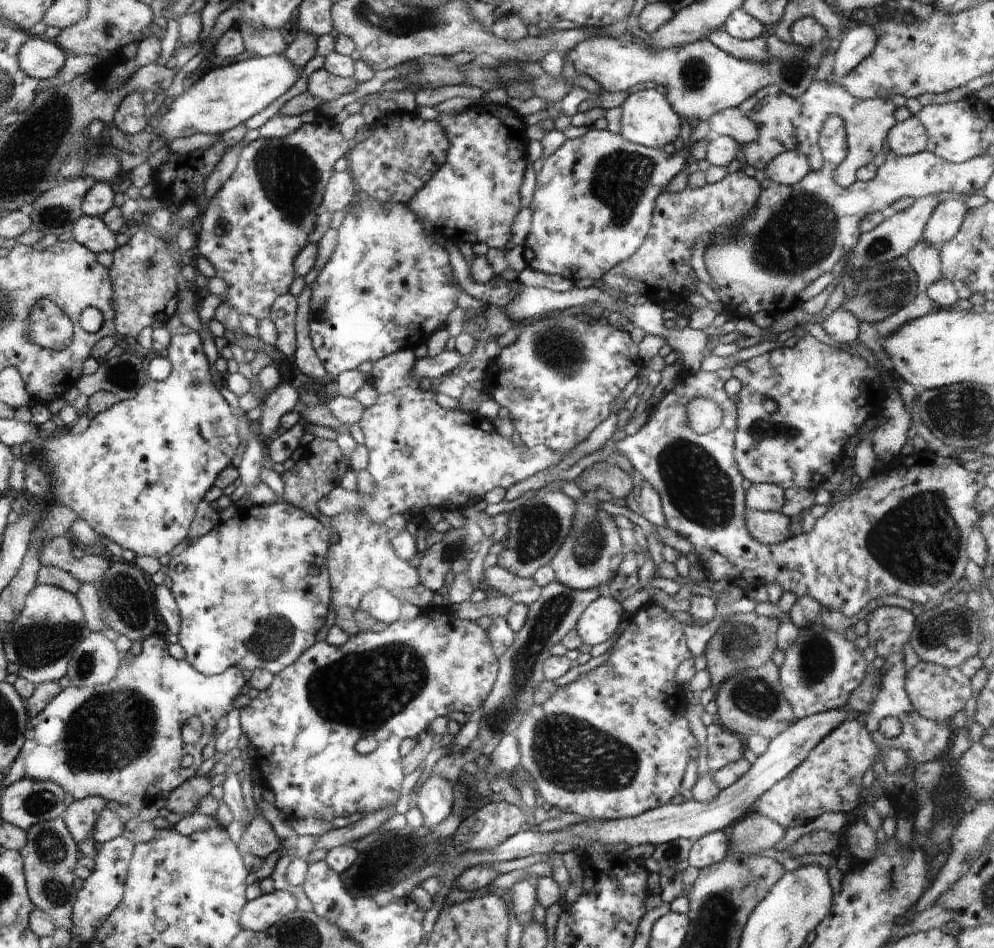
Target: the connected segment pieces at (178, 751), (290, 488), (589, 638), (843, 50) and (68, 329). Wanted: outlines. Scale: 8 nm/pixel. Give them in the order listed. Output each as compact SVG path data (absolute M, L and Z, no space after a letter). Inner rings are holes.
M152 634L142 640L141 651L138 654L126 656L121 654L121 659L114 675L114 678L107 684L102 686L95 686L94 688L84 687L66 687L61 690L40 714L27 720L26 732L24 733L25 741L18 753L18 756L13 760L13 763L6 771L3 788L14 781L22 778L29 778L41 781L52 781L59 784L60 788L68 795L69 800L82 800L86 797L101 796L108 802L118 802L124 806L132 806L134 810L142 810L148 805L157 801L159 797L167 798L169 792L172 792L177 786L180 786L185 780L196 775L196 770L203 762L202 753L203 748L212 740L214 731L216 731L216 722L222 716L227 714L234 708L243 703L242 687L248 685L248 682L242 676L242 671L238 667L227 668L222 674L218 676L206 676L198 672L186 659L174 659L168 653L169 642L165 636L159 634ZM198 716L202 722L204 733L198 742L195 744L185 744L182 740L181 728L186 724L188 718Z
M315 438L304 448L304 455L295 462L292 470L281 475L285 499L315 518L320 514L318 501L328 496L332 489L340 487L340 480L349 469L351 469L349 460L342 454L336 441Z
M598 597L580 615L576 630L584 643L596 646L615 635L623 612L622 605L613 597Z
M862 22L849 29L833 54L834 82L839 83L845 74L854 70L867 56L870 56L877 40L878 33L874 24L869 25Z
M41 299L33 308L34 322L30 324L29 336L36 344L43 349L50 349L53 351L61 351L70 346L73 338L73 321L68 320L68 314L64 314L64 310L54 301L48 299Z

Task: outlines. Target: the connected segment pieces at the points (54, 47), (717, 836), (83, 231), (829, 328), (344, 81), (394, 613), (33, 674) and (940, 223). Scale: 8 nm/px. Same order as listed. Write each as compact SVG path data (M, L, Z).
M30 36L18 51L21 69L38 80L57 76L68 55L55 40L38 36Z
M714 831L694 840L687 862L693 867L703 869L726 858L729 848L728 837L724 831Z
M81 214L71 232L76 242L86 245L94 252L113 252L118 246L116 234L103 223L101 218Z
M839 307L822 322L826 334L837 343L849 345L859 338L860 321L848 309Z
M324 67L314 71L308 78L307 91L324 102L353 92L358 86L354 77L337 77L330 74Z
M384 587L367 592L360 601L359 609L375 621L389 624L400 618L401 602Z
M37 584L25 598L22 612L4 638L5 656L18 664L18 675L33 685L59 681L68 673L74 651L90 634L77 596L54 585Z
M958 195L945 196L926 223L923 238L939 249L960 230L969 209L966 198Z

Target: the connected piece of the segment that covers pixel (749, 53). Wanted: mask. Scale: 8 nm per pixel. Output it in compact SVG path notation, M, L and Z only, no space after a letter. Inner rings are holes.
M722 28L713 30L707 36L707 39L710 40L714 46L720 48L720 50L740 60L753 63L766 63L771 58L767 47L766 35L760 35L750 40L742 40L730 36L730 34Z

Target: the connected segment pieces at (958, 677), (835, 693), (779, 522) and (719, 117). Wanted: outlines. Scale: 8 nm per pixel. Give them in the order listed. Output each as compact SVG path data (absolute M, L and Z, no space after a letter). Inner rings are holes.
M920 661L914 668L907 670L905 689L916 712L920 714L921 717L936 721L937 723L951 722L954 714L956 714L958 710L962 710L966 701L974 696L970 679L962 674L959 667L946 668L936 663L925 663L924 661Z
M820 617L798 630L798 638L785 652L783 666L779 668L783 693L794 714L801 719L830 709L842 709L848 696L866 676L868 663L863 653L856 650L844 634L828 628Z
M747 508L746 522L750 534L767 545L790 538L790 518L780 511L753 511Z
M738 107L717 112L707 122L711 128L711 136L726 135L739 145L749 145L758 138L758 126L748 113L744 114Z

